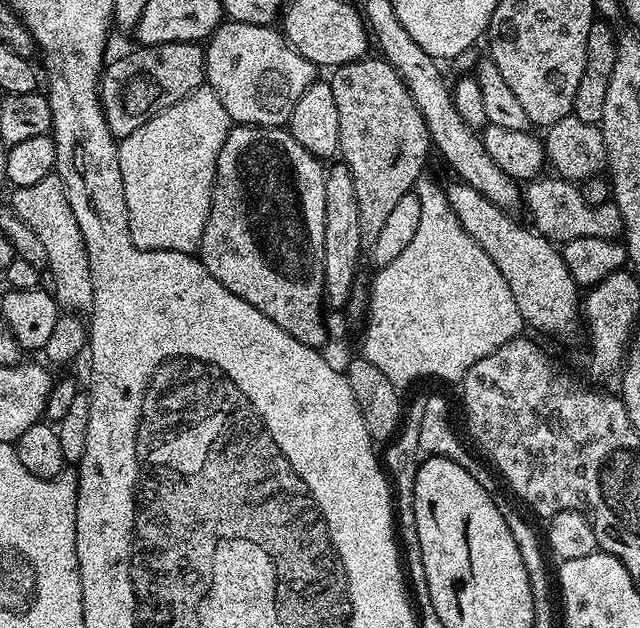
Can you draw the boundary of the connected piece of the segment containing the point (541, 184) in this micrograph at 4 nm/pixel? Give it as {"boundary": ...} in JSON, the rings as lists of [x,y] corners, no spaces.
{"boundary":[[[539,175],[524,189],[524,209],[530,212],[529,224],[543,237],[555,243],[572,239],[618,239],[623,236],[623,225],[617,203],[612,199],[590,205],[575,182],[557,175]]]}

